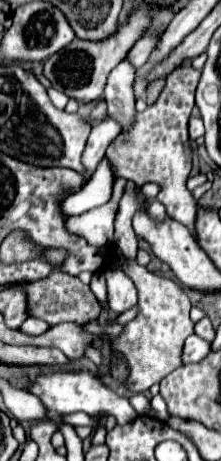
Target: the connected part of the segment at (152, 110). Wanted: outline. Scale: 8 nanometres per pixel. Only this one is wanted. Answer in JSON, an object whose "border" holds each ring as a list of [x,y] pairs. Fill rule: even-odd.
{"border":[[[193,67],[175,69],[167,77],[167,85],[161,97],[155,101],[155,105],[147,107],[143,113],[137,113],[129,131],[119,133],[107,147],[107,157],[113,163],[115,175],[131,179],[137,185],[149,181],[157,183],[161,187],[156,197],[157,201],[161,201],[167,207],[171,219],[185,223],[193,235],[197,201],[191,197],[191,191],[185,185],[191,173],[191,145],[187,143],[187,121],[195,107],[195,89],[199,79],[201,71]]]}

